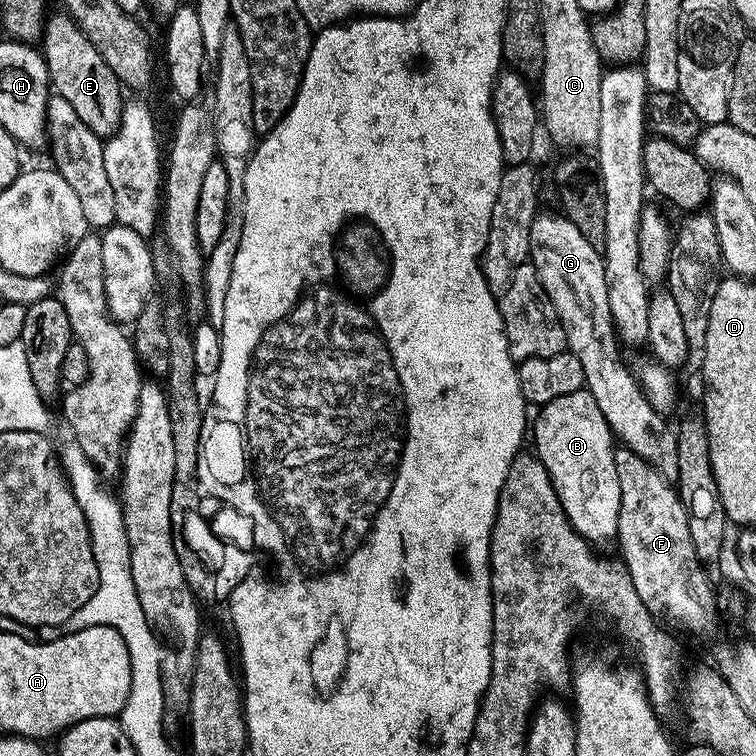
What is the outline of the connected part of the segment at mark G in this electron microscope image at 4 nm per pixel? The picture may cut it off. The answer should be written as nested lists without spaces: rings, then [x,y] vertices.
[[[552,210],[541,211],[533,218],[530,226],[530,262],[558,314],[558,318],[564,327],[567,351],[572,352],[578,362],[582,362],[584,371],[584,387],[590,394],[594,394],[594,402],[598,402],[598,410],[606,418],[606,422],[612,427],[613,437],[618,438],[623,447],[628,448],[642,462],[650,462],[670,482],[678,478],[678,438],[677,429],[668,425],[665,413],[654,410],[646,398],[646,394],[640,389],[640,381],[628,370],[620,358],[621,343],[616,335],[616,327],[612,325],[612,315],[610,314],[610,298],[608,297],[608,287],[606,286],[606,274],[604,273],[604,258],[601,249],[590,246],[586,242],[586,237],[582,235],[582,230],[574,226],[567,216],[557,214]]]

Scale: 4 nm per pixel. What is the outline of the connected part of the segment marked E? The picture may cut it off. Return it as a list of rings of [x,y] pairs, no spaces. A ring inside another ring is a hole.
[[[67,14],[59,15],[49,15],[45,19],[42,37],[42,51],[51,87],[55,95],[66,98],[66,102],[74,106],[74,114],[78,114],[78,118],[82,118],[82,122],[86,122],[86,126],[90,126],[96,136],[112,136],[120,125],[126,99],[122,85],[116,79],[114,70],[110,70],[110,66],[102,62],[102,54],[94,50],[94,42],[90,42],[90,38],[82,34],[72,17]]]

